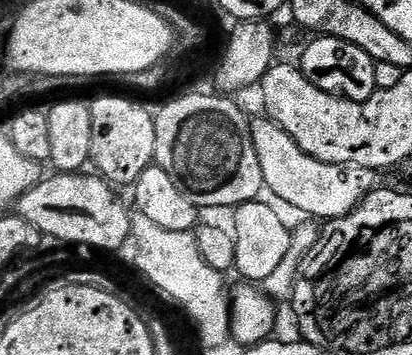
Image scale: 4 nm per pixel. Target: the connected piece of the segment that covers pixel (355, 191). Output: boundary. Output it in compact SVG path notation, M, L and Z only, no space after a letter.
M256 117L251 122L251 135L253 148L257 148L257 160L261 160L264 187L272 190L285 205L308 214L311 217L308 219L346 218L348 214L354 214L363 199L380 185L380 175L376 171L325 164L309 156L270 117Z

